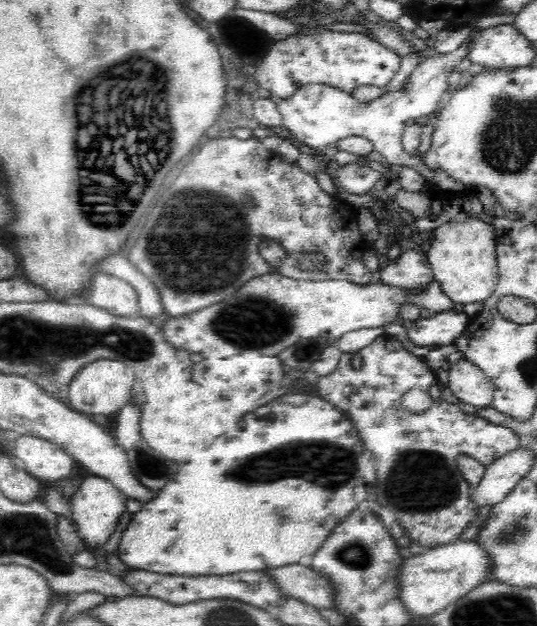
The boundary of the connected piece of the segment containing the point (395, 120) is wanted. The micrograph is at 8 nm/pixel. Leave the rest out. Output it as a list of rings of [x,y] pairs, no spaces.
[[[469,39],[453,52],[428,56],[415,67],[400,90],[394,93],[386,93],[385,91],[384,94],[381,94],[381,97],[367,103],[359,102],[356,98],[353,98],[351,93],[328,84],[307,84],[303,88],[299,88],[291,98],[279,102],[278,109],[282,116],[282,127],[287,128],[290,138],[293,138],[293,140],[307,144],[317,150],[321,150],[329,144],[334,144],[340,138],[361,136],[361,138],[368,139],[371,142],[375,155],[381,154],[386,158],[388,166],[407,165],[407,168],[416,170],[425,177],[425,180],[433,181],[444,190],[466,188],[460,182],[449,178],[443,171],[438,171],[435,174],[435,170],[425,166],[419,155],[407,154],[407,151],[401,145],[401,140],[406,120],[439,111],[447,97],[449,76],[451,76],[451,72],[457,70],[459,62],[467,58],[467,52],[469,52]]]

